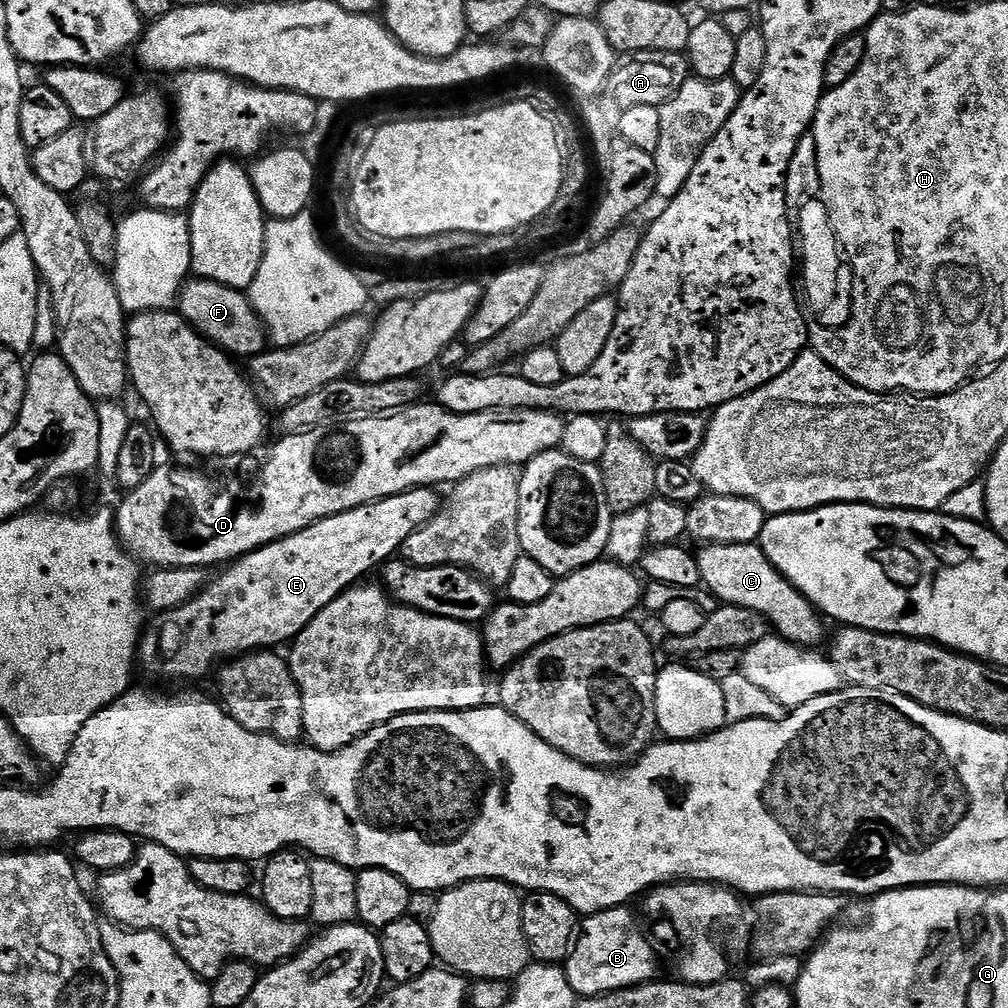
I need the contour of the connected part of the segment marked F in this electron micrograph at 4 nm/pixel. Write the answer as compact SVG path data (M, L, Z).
M189 279L180 289L178 311L205 340L224 349L233 358L257 356L265 351L269 343L270 337L264 321L252 309L252 301L241 289L227 288L226 285L213 280Z

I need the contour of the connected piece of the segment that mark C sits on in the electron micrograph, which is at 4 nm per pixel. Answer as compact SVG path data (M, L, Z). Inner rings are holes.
M759 543L730 544L723 549L724 556L728 560L700 560L700 579L703 587L717 596L720 604L733 604L742 606L746 610L754 610L768 619L771 631L792 644L798 644L802 648L815 649L824 640L824 624L821 613L811 600L807 600L803 594L794 587L766 558L766 554L760 549Z

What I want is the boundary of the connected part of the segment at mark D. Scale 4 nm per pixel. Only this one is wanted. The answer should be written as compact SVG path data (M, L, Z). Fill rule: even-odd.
M417 402L411 408L406 408L402 412L393 412L390 416L371 416L361 420L341 420L334 424L322 424L318 428L309 428L306 432L294 432L285 435L284 440L280 440L272 448L272 453L268 456L268 461L260 468L260 473L256 476L256 481L252 485L248 484L228 484L223 488L220 480L216 476L207 476L204 472L199 472L196 468L179 468L176 464L161 463L157 466L148 478L137 489L129 491L121 502L120 508L115 509L116 514L116 535L129 556L141 565L156 564L157 569L162 568L202 568L211 569L211 564L227 565L235 562L241 556L256 551L257 548L265 548L267 544L273 544L276 540L281 540L287 536L298 534L306 530L319 520L325 520L331 516L342 514L346 510L354 510L363 504L372 504L375 500L385 500L387 496L397 496L403 492L410 491L411 488L426 488L429 486L451 486L457 480L465 480L470 474L478 470L487 468L502 468L505 466L524 466L529 460L535 458L543 452L552 449L559 449L564 442L564 427L566 420L561 413L549 412L547 408L523 408L522 410L493 410L491 412L479 412L478 414L454 414L447 412L435 402Z

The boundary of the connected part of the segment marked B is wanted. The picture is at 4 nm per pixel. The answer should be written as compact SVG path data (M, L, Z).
M621 906L583 917L566 961L570 986L576 991L577 997L602 996L606 992L646 985L657 979L656 956L647 938L640 933L630 909Z

